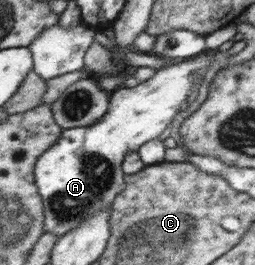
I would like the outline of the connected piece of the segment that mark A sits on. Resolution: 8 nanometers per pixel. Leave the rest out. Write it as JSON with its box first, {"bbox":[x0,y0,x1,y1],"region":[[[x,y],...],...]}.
{"bbox":[35,53,209,238],"region":[[[201,53],[190,59],[172,61],[170,66],[158,70],[152,78],[134,88],[117,88],[111,95],[109,112],[95,124],[63,130],[58,142],[38,159],[35,166],[35,182],[45,206],[45,232],[52,232],[59,238],[78,228],[86,220],[94,218],[98,212],[113,208],[116,197],[127,188],[127,176],[123,170],[124,158],[130,154],[130,150],[138,152],[144,144],[157,139],[166,130],[176,117],[182,102],[186,102],[194,88],[194,73],[206,67],[209,60],[208,54]]]}

